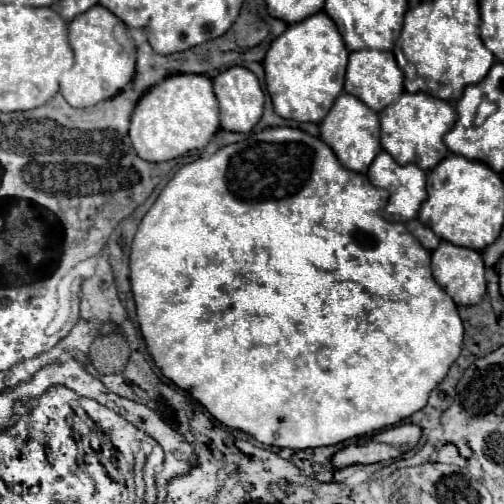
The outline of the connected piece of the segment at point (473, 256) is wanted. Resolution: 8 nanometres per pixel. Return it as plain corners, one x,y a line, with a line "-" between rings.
440,242
432,252
432,274
456,304
478,304
486,292
484,262
476,250

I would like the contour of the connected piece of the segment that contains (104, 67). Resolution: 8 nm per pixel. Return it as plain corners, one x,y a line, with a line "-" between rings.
96,4
88,12
76,16
68,24
70,46
74,50
76,64
62,74
60,92
74,108
88,108
106,98
116,96
132,78
136,68
136,44
130,38
128,26
108,12
108,8

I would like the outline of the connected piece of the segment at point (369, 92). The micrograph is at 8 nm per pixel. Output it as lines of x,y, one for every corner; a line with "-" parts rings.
380,50
350,52
344,92
360,98
364,104
368,104
376,112
386,108
388,104
392,104
404,92
404,74
402,74
394,54
392,52
380,52

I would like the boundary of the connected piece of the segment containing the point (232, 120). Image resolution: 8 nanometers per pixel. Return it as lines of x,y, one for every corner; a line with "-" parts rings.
242,66
228,68
214,78
220,102
220,126
230,132
250,132
264,110
264,92
258,78

